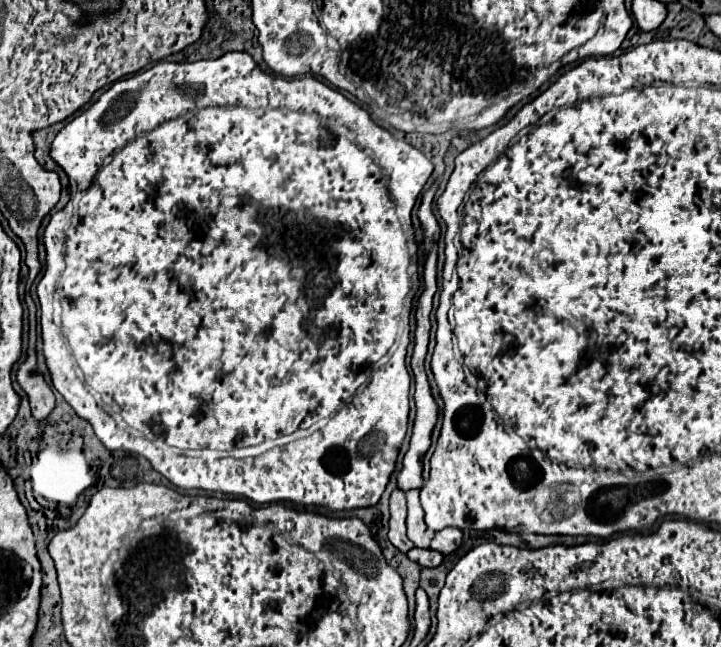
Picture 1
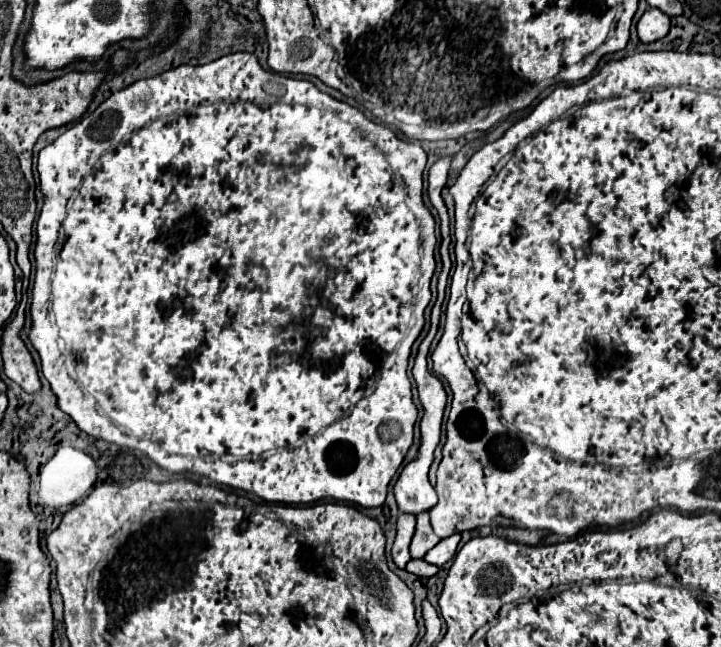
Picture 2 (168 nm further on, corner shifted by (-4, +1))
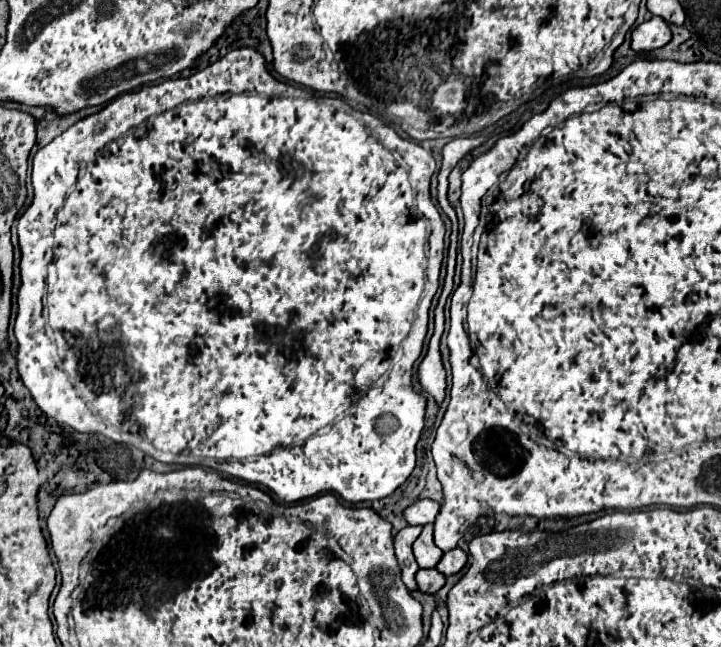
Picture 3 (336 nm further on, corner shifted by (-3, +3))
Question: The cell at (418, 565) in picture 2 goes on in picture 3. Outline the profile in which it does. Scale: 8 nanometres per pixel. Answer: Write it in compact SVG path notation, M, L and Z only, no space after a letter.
M420 569L416 573L416 581L418 581L418 589L422 593L434 595L434 593L438 593L444 587L446 577L440 571L436 571L436 569Z

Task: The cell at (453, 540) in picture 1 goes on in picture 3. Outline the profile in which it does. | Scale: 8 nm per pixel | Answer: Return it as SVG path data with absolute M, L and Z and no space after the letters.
M454 549L454 551L444 553L444 557L440 559L440 563L438 563L436 569L442 575L454 575L454 573L462 571L464 565L466 565L466 553L462 549Z

